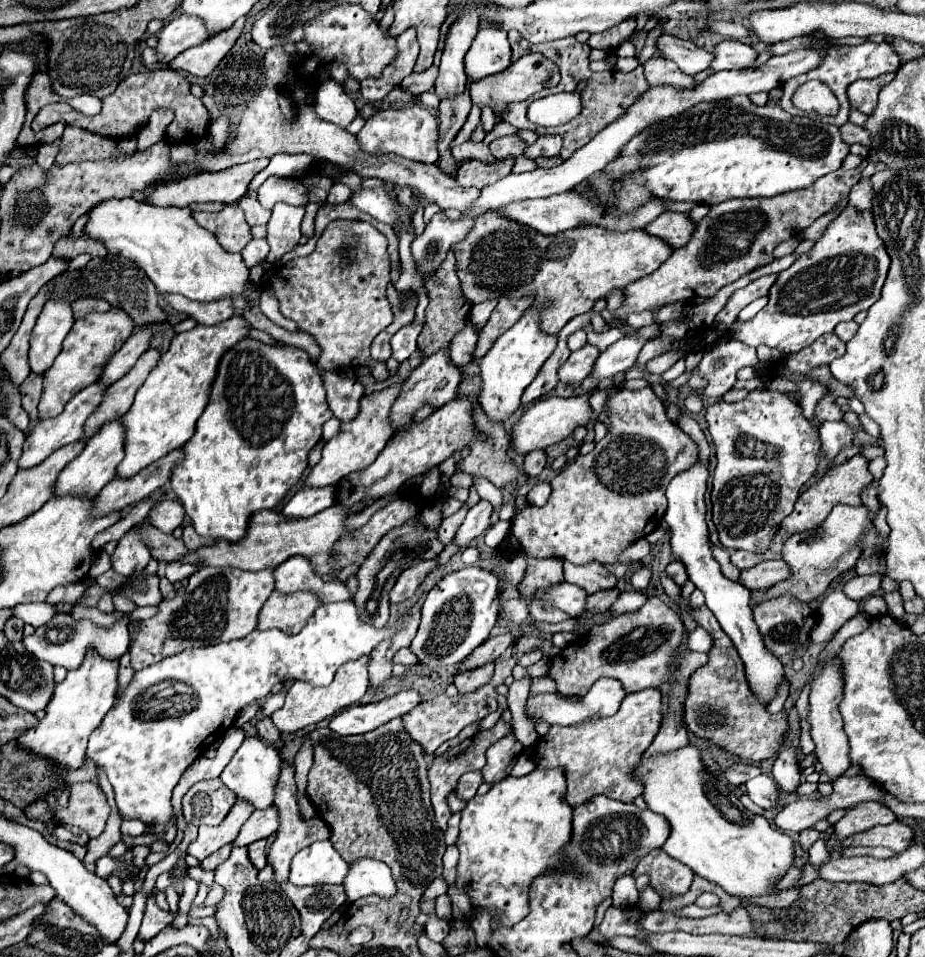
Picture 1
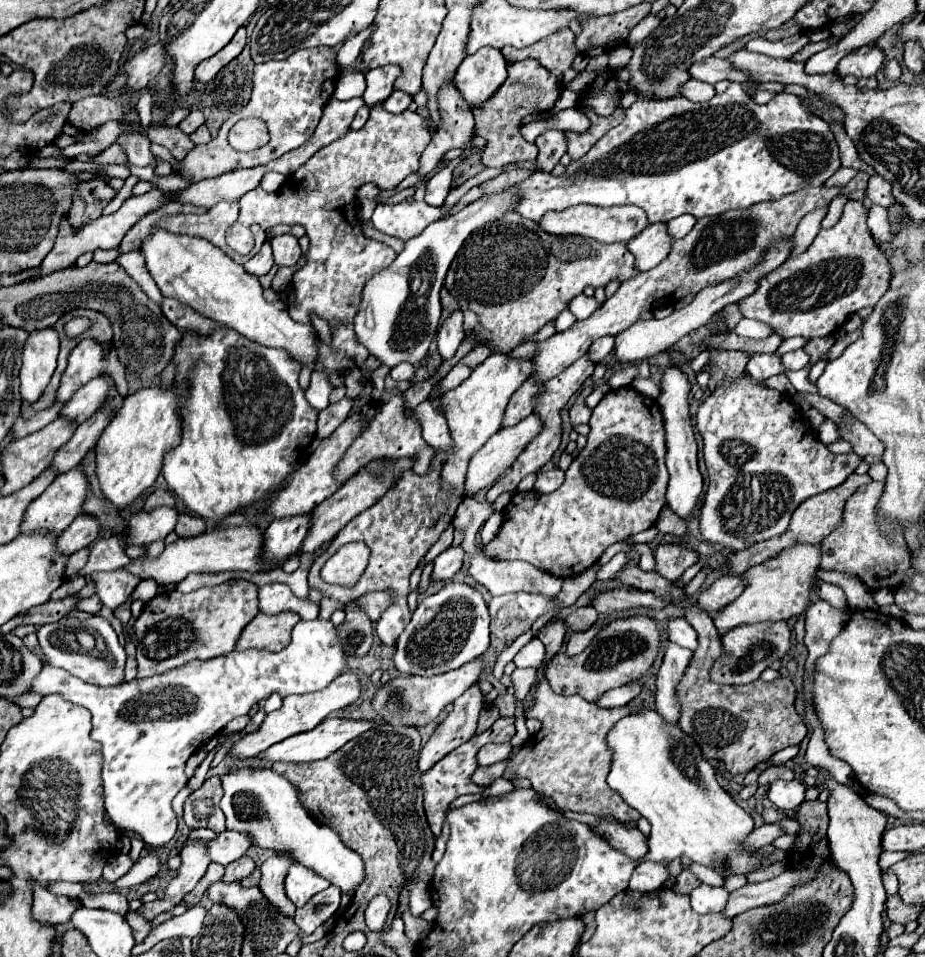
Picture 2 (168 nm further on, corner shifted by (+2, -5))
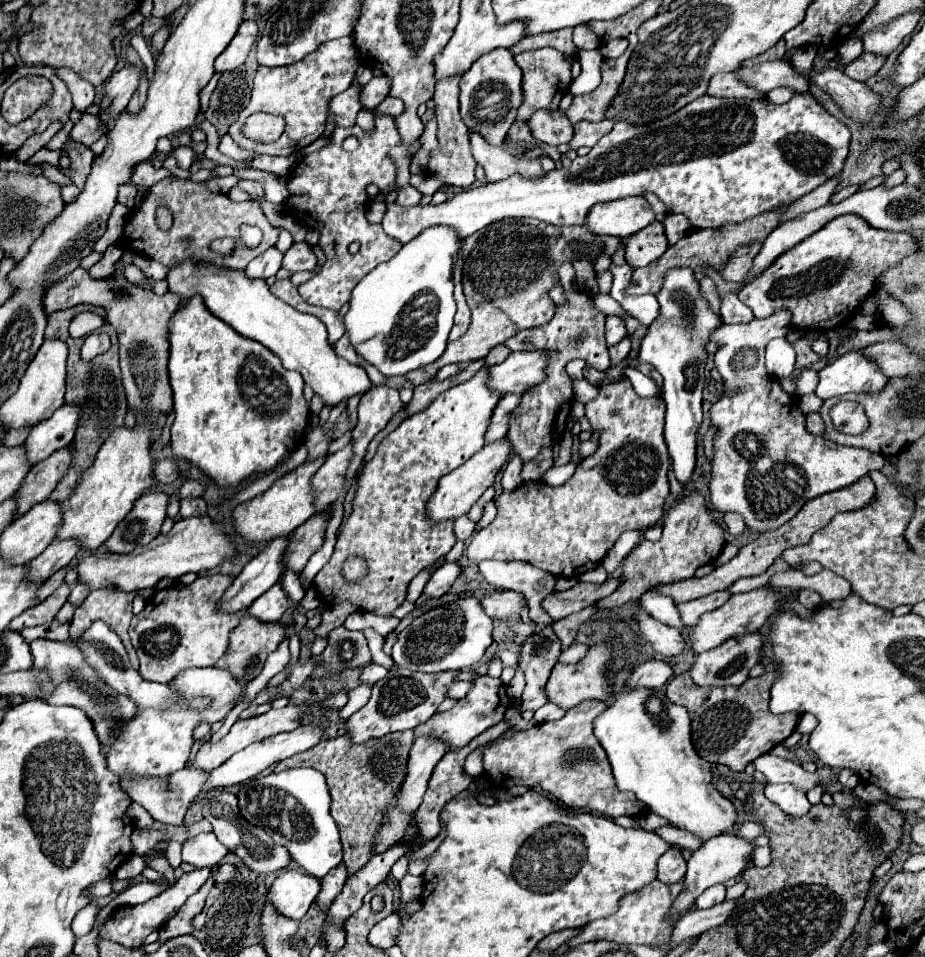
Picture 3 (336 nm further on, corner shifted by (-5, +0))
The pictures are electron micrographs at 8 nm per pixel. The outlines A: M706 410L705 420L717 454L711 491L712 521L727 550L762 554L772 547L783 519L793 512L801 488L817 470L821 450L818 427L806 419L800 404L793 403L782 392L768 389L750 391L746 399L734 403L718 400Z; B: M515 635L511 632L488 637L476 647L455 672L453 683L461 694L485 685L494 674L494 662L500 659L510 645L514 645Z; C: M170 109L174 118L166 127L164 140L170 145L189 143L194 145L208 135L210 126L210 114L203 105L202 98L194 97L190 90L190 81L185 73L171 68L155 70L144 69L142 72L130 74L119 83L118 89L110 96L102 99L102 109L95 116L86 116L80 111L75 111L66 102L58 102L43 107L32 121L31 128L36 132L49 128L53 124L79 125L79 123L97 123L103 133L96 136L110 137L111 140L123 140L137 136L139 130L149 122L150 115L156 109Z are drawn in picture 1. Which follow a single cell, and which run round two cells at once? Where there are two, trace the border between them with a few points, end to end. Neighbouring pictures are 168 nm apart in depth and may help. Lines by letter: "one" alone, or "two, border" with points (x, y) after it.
A: one
B: two, border (493, 662), (485, 662), (474, 668), (458, 670)
C: one

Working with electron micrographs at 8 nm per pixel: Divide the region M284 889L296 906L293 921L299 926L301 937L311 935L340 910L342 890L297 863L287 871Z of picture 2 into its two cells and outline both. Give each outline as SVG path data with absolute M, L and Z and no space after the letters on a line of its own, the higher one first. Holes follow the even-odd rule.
M297 863L290 866L284 880L286 897L296 906L296 909L304 907L312 896L321 893L328 886L330 883L325 881L325 878Z
M330 884L321 893L312 896L304 907L296 909L293 921L299 926L301 937L311 935L318 926L336 915L340 910L341 894L342 890L338 886Z

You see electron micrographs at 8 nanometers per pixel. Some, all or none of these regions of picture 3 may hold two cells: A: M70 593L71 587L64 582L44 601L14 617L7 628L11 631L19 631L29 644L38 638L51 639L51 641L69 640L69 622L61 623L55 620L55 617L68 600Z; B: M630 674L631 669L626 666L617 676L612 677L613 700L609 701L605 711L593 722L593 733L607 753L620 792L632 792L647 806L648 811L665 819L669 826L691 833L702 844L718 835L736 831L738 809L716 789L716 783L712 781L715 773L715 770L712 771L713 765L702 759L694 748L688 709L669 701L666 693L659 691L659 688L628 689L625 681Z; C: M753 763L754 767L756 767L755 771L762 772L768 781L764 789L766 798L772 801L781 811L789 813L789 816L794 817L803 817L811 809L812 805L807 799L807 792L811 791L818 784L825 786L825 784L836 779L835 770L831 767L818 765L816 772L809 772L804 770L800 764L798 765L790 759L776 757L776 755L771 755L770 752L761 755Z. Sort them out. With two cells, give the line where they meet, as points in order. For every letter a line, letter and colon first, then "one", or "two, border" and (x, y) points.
A: two, border (54, 620), (44, 624), (24, 627), (19, 631)
B: one
C: two, border (768, 784), (788, 782), (806, 792)

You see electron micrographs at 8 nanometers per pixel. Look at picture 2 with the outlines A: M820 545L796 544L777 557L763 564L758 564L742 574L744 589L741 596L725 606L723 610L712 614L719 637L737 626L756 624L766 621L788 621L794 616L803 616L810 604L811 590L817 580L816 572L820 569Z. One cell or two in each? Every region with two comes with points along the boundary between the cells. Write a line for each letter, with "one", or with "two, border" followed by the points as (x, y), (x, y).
A: one

